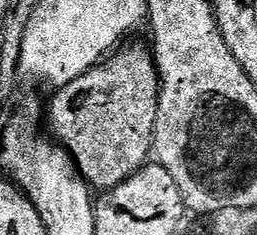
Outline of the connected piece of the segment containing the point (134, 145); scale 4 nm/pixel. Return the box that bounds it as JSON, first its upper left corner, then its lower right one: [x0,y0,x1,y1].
[47,42,161,190]

